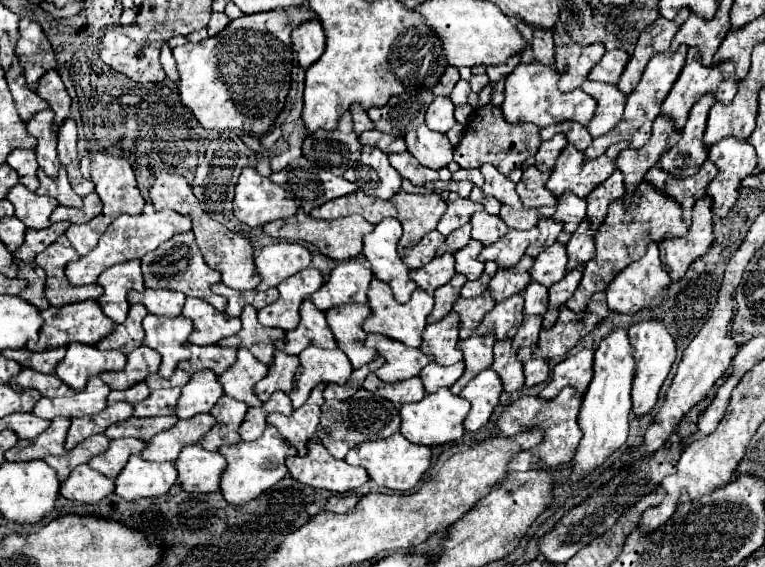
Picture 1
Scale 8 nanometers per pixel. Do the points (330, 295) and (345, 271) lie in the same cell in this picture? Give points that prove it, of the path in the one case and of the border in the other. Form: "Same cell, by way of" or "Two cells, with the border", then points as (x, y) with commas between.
Same cell, by way of (336, 281)

